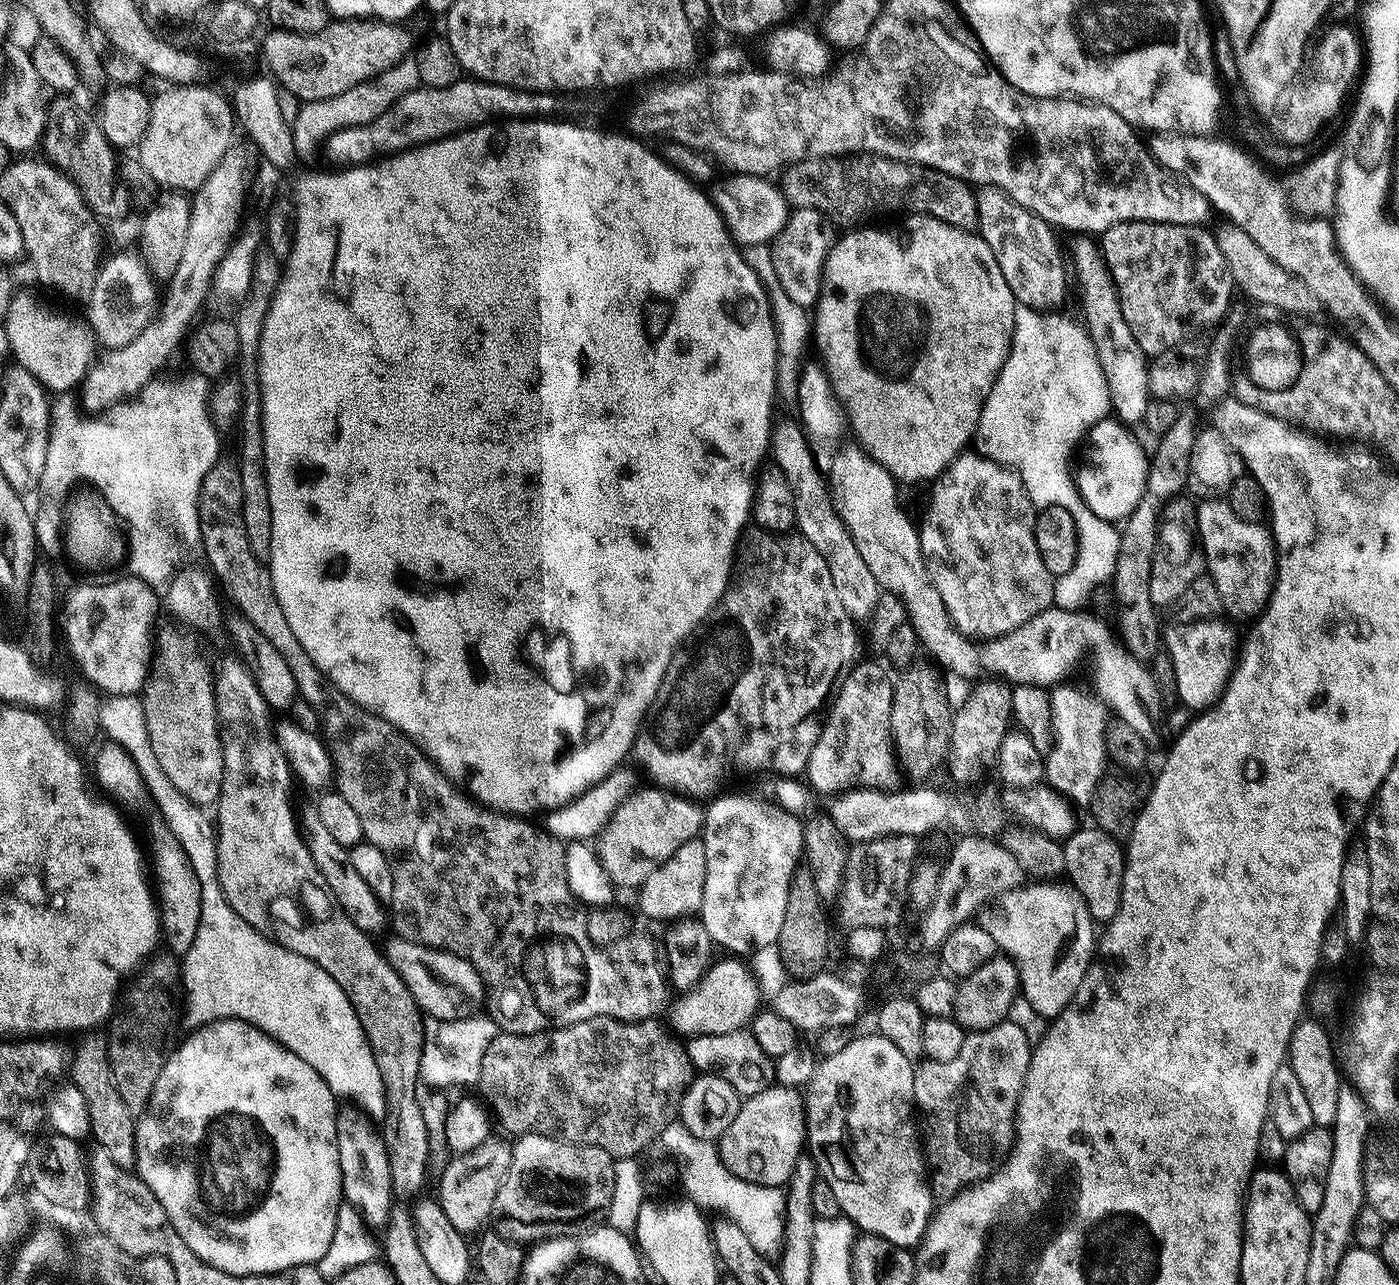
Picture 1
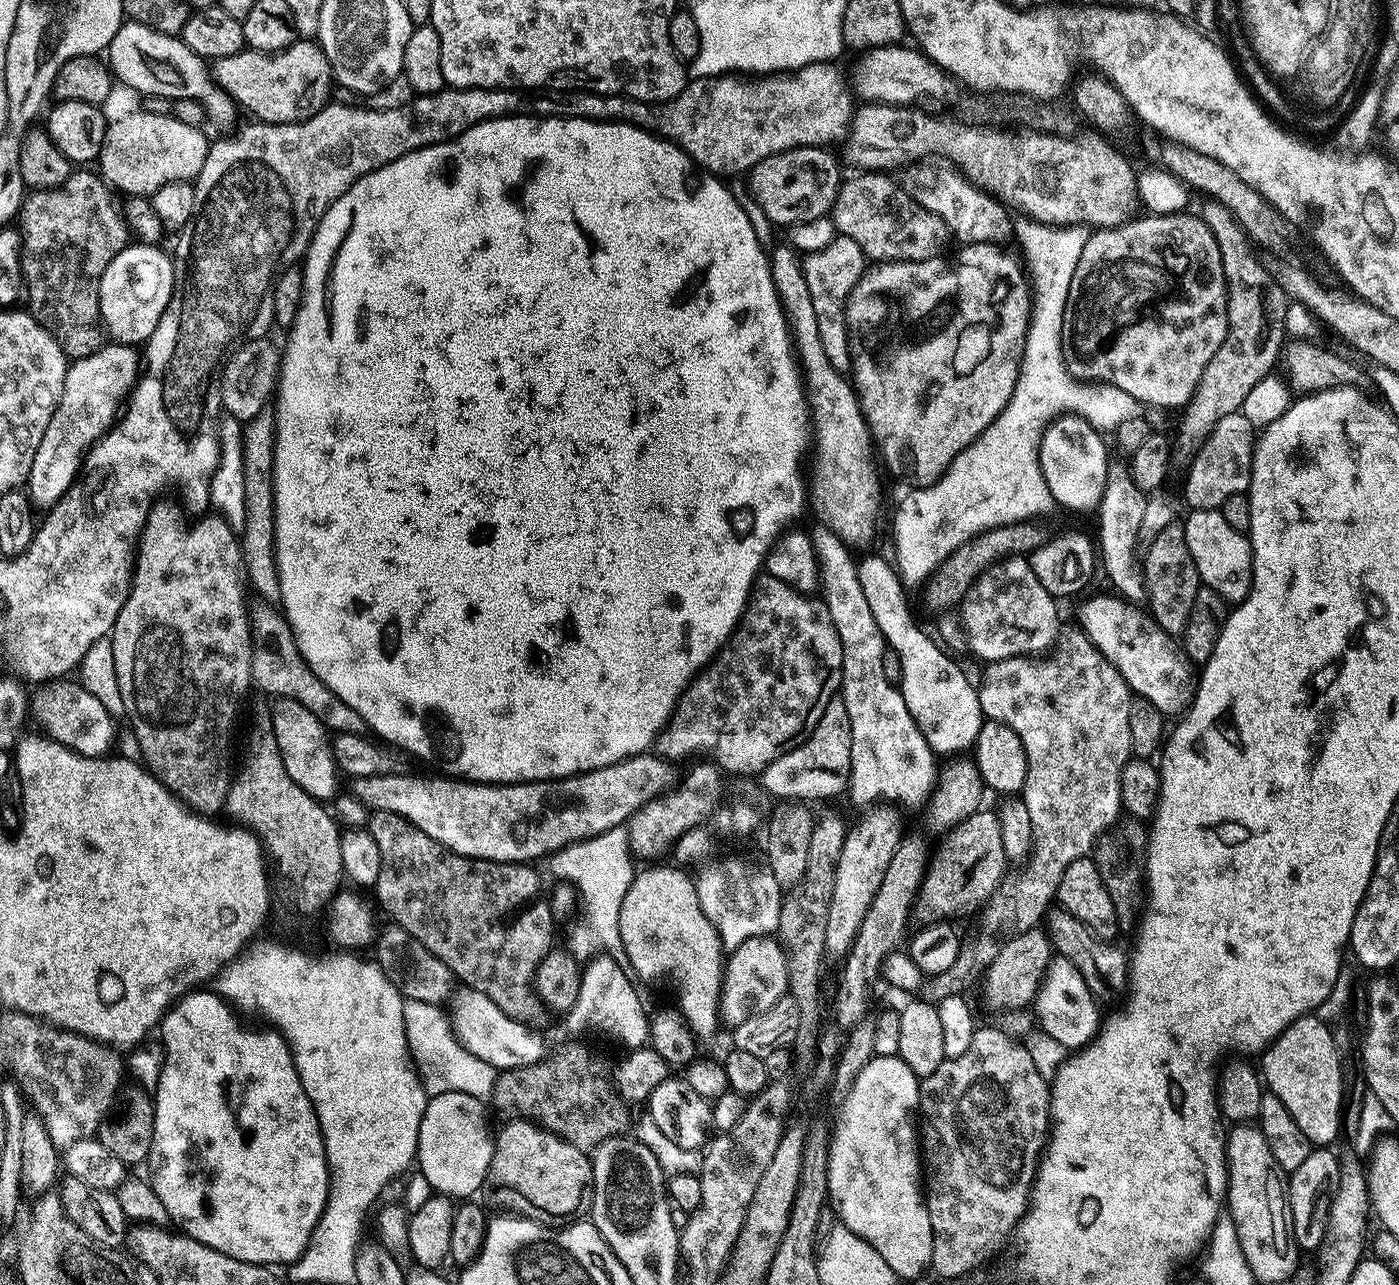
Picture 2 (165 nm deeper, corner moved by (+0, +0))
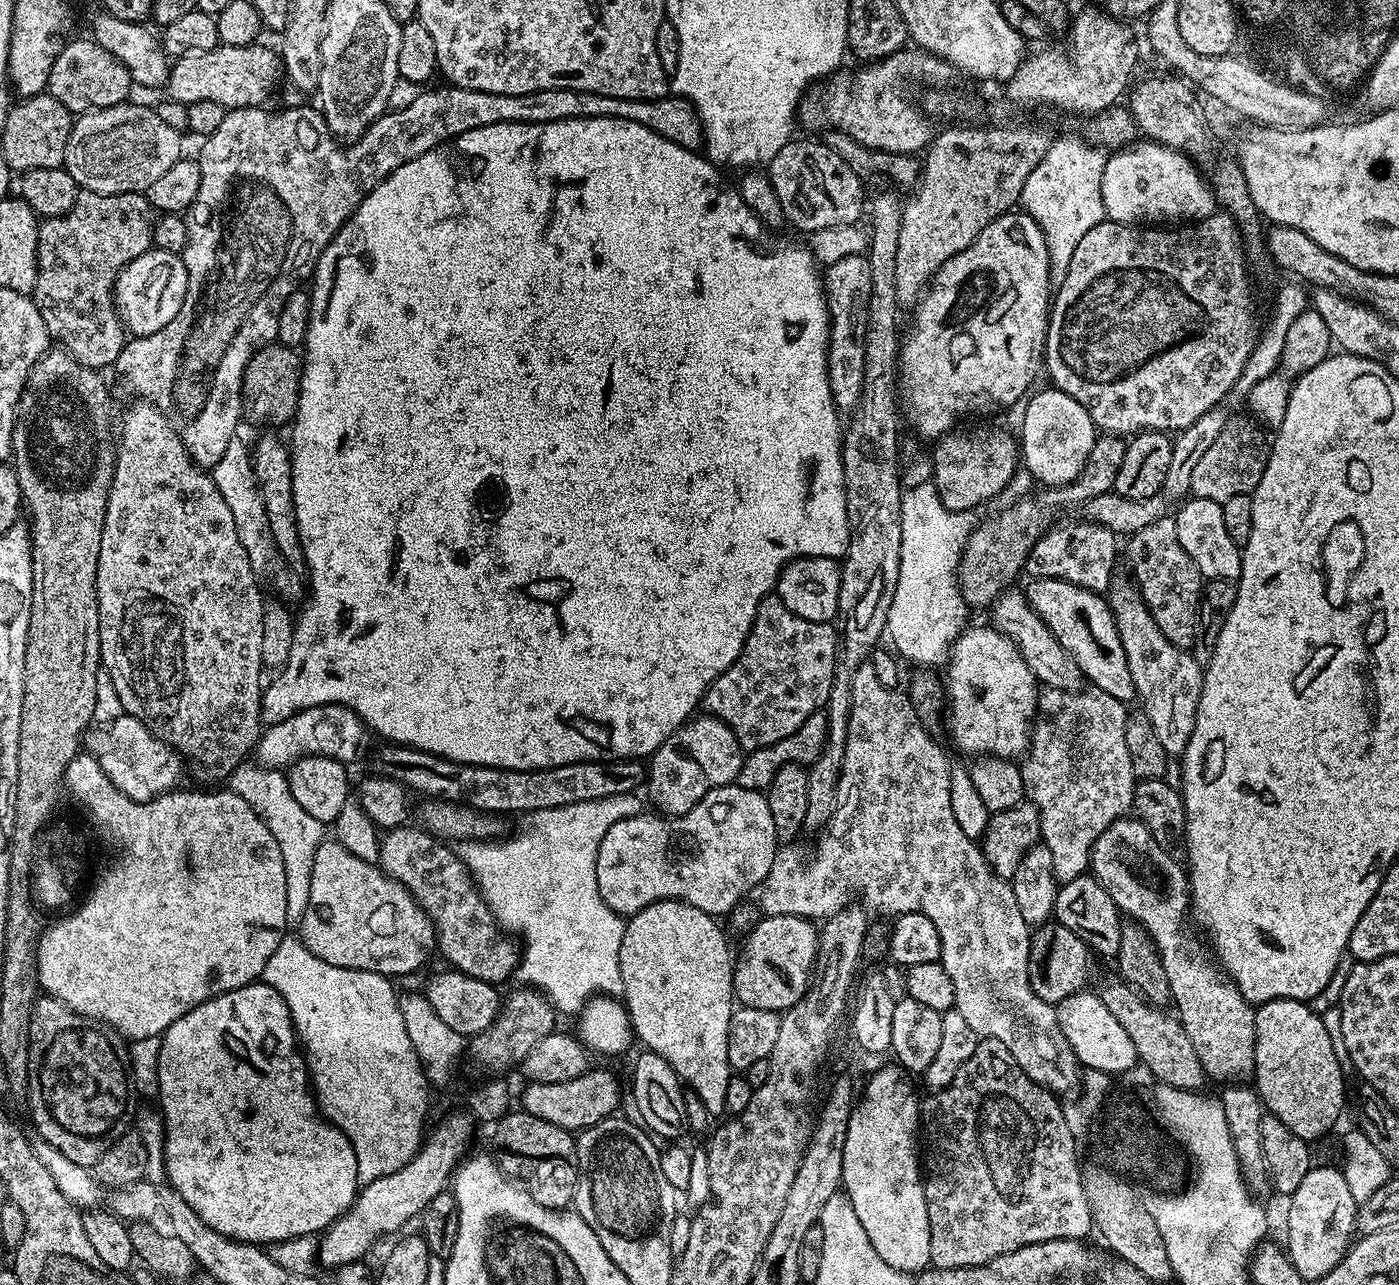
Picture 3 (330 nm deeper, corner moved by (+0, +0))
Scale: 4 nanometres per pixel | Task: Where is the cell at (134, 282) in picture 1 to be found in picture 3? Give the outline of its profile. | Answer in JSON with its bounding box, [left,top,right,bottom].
[116,247,188,336]

